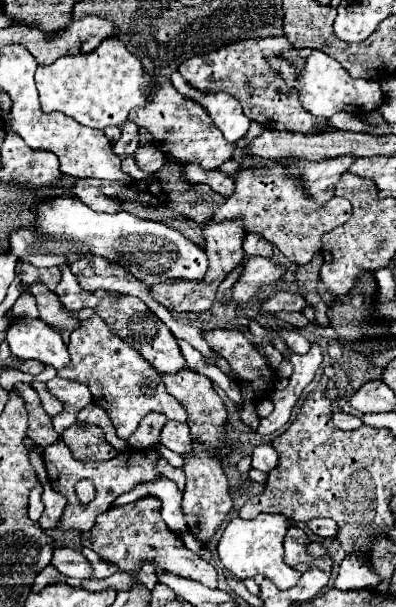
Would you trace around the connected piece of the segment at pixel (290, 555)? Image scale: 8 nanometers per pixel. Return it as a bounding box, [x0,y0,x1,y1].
[285,526,333,572]

